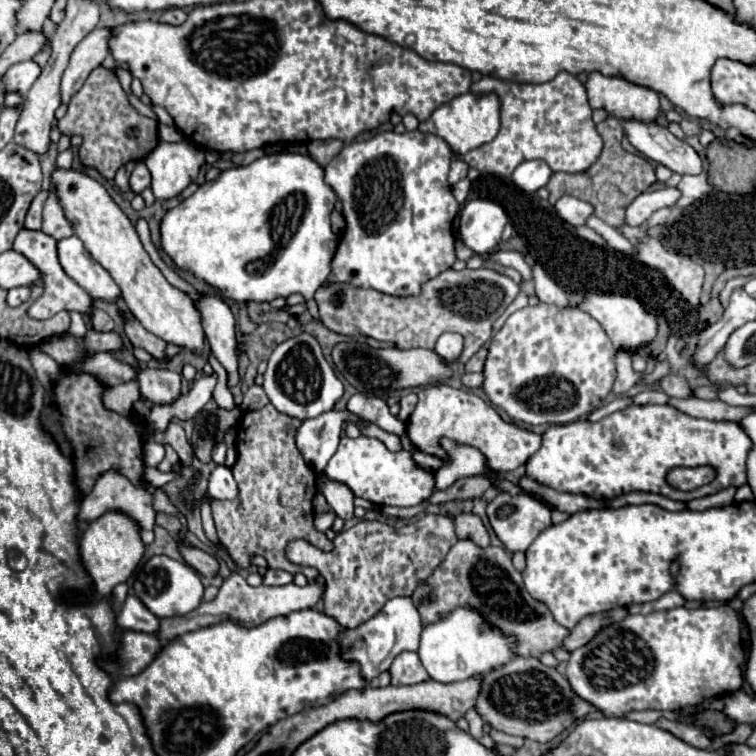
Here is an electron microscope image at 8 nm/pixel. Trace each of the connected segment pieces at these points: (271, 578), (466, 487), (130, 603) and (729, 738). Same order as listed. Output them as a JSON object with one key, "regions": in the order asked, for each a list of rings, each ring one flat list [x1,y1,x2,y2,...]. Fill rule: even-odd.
{"regions":[[[274,569,274,573,266,573,264,575,264,585,288,585,292,583,292,575,282,571,282,569]],[[464,477,458,479,452,487,444,491,436,491,428,499,431,504,440,504,447,501,454,501,458,499,474,499,474,497,482,497,482,493,492,485,490,477]],[[128,595,126,603,122,605,122,611,118,613,118,625,124,631,128,629,128,631,144,631,156,635,160,629,160,619,152,615,152,611,148,611,136,595]],[[738,725,730,735,722,735,712,741,712,749,722,749,726,743,746,743,746,739,752,733,752,725]]]}

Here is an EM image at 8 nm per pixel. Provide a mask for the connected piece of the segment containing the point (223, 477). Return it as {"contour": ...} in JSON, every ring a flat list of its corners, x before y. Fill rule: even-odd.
{"contour":[[218,465,212,471,212,475,208,479,208,495,212,495,212,499,220,499,220,501,232,501,238,497,238,485,228,467]]}

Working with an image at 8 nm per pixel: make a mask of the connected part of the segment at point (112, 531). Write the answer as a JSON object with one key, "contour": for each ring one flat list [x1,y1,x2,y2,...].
{"contour":[[108,511,94,519,80,537,80,557,92,577,94,591,98,595,110,595,118,583,128,581,138,563,144,557,144,543,140,537,140,525,122,511]]}

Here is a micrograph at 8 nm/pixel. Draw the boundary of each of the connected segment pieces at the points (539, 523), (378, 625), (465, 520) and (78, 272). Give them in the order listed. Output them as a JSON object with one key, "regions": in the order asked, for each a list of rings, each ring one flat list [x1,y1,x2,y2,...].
{"regions":[[[500,491,490,503,488,503,488,519,490,525,496,533,496,537,504,543,504,547,514,553,514,551,526,551,530,547,530,543,544,531,550,527,550,507,542,501,538,501,532,495,520,493,520,495,510,495,506,491]],[[394,597,390,599,380,615,374,615,368,623,362,623,356,629,346,629,340,635,340,647,344,659,358,661,362,665,362,675,366,681,372,681,382,671,390,669,396,655,404,651,418,651,422,633,422,617,412,601,412,597]],[[460,513,460,515,456,515,454,525,456,525,458,539,468,539,470,537,480,547,488,547,490,545,488,531,486,531,482,519,476,513]],[[76,235,58,241,58,259,66,275,72,277,84,291,88,291,88,295,94,299,106,299,110,303,118,299,118,285,112,281,110,273,92,259]]]}

